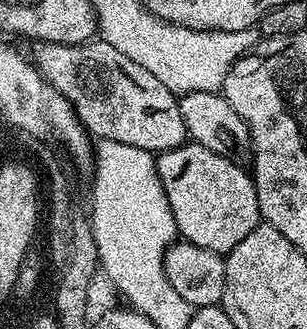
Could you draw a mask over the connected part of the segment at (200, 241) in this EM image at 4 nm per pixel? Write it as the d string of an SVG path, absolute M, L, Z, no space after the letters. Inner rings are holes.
M193 141L161 152L156 162L178 235L185 242L200 245L200 249L212 249L225 257L258 227L262 214L254 181L241 162L212 153L212 149L204 149L204 145Z

